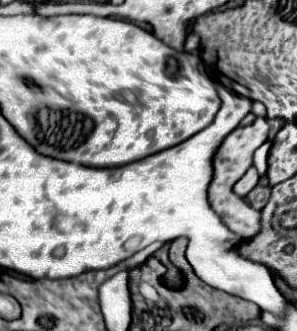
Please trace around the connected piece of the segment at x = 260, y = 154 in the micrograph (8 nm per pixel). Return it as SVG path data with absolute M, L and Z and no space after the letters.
M266 141L256 153L254 153L254 167L258 169L258 173L264 177L266 175L266 157L268 157L268 149L270 149L270 141Z

